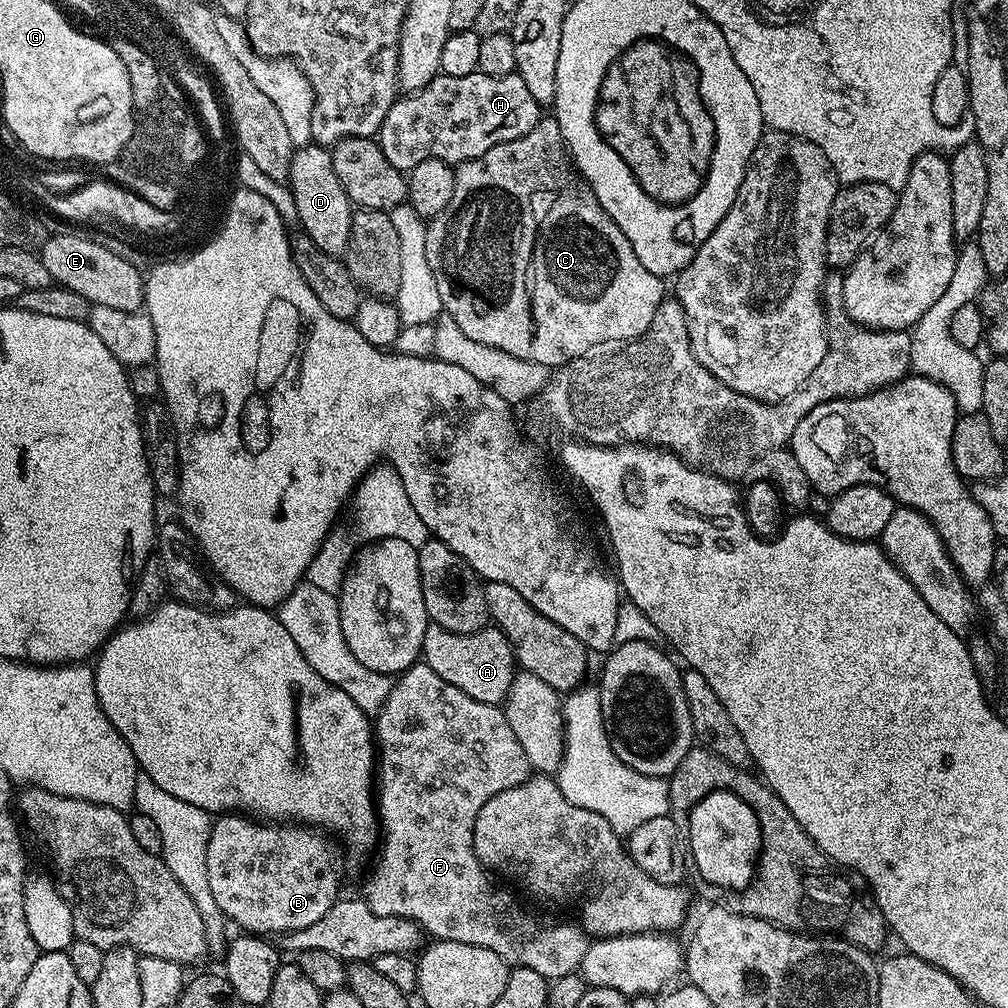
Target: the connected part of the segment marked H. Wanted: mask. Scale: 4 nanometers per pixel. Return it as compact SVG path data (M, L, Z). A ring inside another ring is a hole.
M477 70L470 74L462 74L462 78L437 74L426 87L420 88L418 91L411 94L401 95L394 101L380 127L378 143L382 150L382 154L386 154L386 162L390 162L390 166L394 166L399 172L406 174L414 166L418 166L418 162L426 162L426 158L438 158L442 162L446 162L453 166L462 165L467 160L473 160L482 154L486 154L486 150L490 150L502 142L514 142L514 138L522 138L530 130L534 130L534 126L540 119L542 119L542 105L531 96L530 90L526 90L526 82L522 82L522 78L517 76L515 72L506 74L505 76L491 76L490 74Z

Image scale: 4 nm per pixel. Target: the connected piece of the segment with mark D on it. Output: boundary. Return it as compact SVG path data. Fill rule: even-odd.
M311 142L297 147L292 153L286 183L293 192L294 203L298 208L298 224L303 235L312 239L313 246L319 252L339 257L348 245L354 205L342 182L338 182L338 174L334 174L331 151Z

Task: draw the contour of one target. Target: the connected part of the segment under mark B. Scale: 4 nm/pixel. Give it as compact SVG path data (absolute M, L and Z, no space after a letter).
M224 814L219 818L213 819L212 829L210 830L210 842L206 846L206 874L210 878L210 894L214 894L214 902L218 902L218 910L223 914L225 921L237 924L237 929L243 930L248 934L255 934L265 938L271 937L271 932L283 934L294 930L303 930L305 926L311 926L313 922L318 922L330 906L341 895L340 876L336 873L336 860L332 857L332 848L328 845L328 840L323 831L317 830L312 826L301 826L295 822L261 822L256 818L249 818L244 814Z

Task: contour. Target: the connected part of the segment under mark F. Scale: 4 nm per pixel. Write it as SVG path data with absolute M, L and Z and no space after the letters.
M417 662L408 667L406 671L399 673L386 702L381 706L380 711L375 713L374 744L378 749L378 795L375 797L374 804L378 809L382 839L378 844L380 857L377 858L376 865L373 866L372 873L369 874L368 881L364 884L364 892L362 892L362 899L367 902L368 908L383 916L401 916L407 920L413 920L429 937L436 940L466 942L470 946L482 946L486 950L494 950L494 954L507 960L509 965L538 970L538 974L542 974L542 978L546 978L549 982L577 971L590 943L588 933L576 922L567 924L566 921L560 920L557 924L551 924L548 920L539 920L538 917L531 916L506 889L495 888L488 881L489 869L484 867L472 849L474 846L474 822L478 818L478 810L482 810L482 806L486 806L486 802L490 802L490 798L494 798L494 794L508 790L510 786L518 786L530 775L528 759L526 754L522 754L522 746L518 746L518 738L514 738L514 730L510 730L510 722L506 722L503 707L478 702L478 698L470 698L470 694L462 694L462 690L458 690L458 686L450 686L450 682L438 678L438 674L434 674L434 670L430 670L428 664Z

